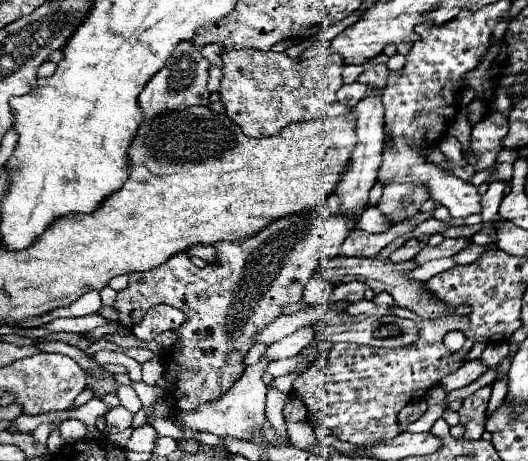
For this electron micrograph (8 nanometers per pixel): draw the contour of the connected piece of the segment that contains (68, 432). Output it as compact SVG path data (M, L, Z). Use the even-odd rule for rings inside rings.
M67 419L59 425L59 431L61 431L61 437L67 441L67 443L75 443L79 439L85 437L87 433L87 425L77 421L77 419Z

